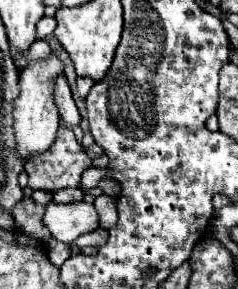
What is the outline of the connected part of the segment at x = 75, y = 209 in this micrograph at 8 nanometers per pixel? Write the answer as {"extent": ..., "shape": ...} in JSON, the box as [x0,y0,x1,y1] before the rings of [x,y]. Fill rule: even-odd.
{"extent":[42,202,98,244],"shape":[[[72,202],[72,204],[46,204],[42,218],[44,226],[50,230],[52,238],[68,244],[78,236],[98,228],[98,214],[94,204]]]}

